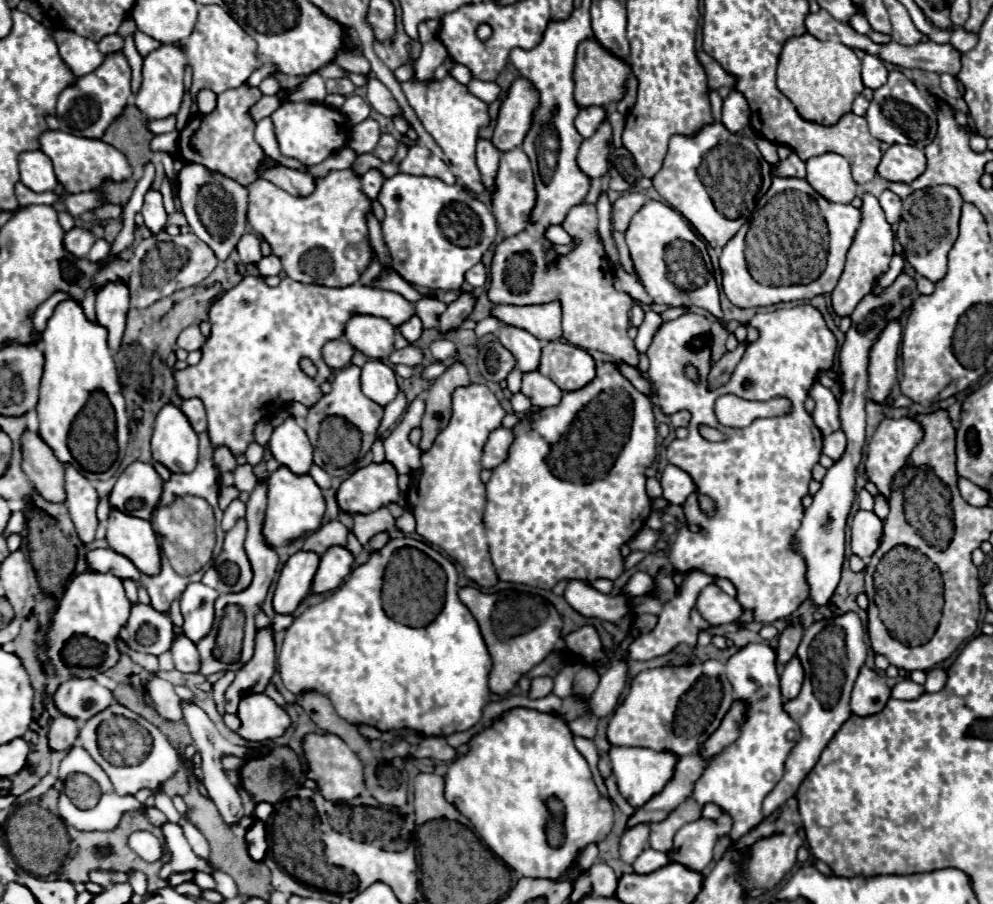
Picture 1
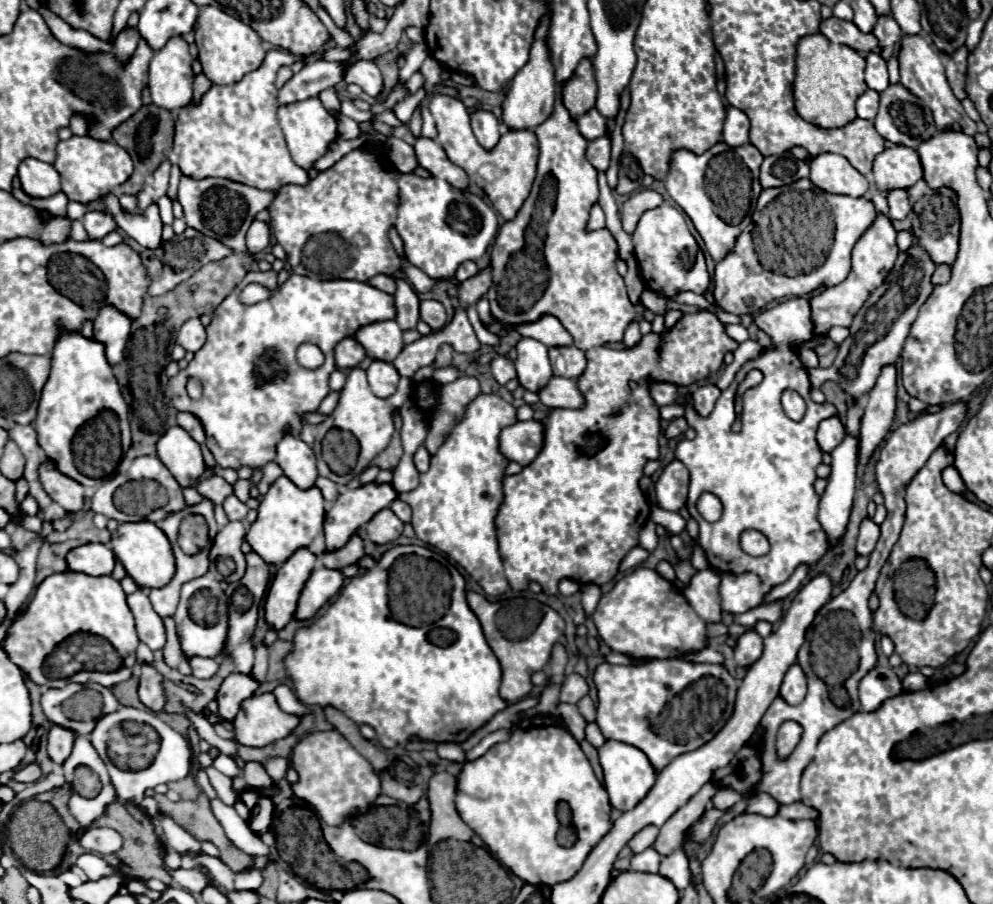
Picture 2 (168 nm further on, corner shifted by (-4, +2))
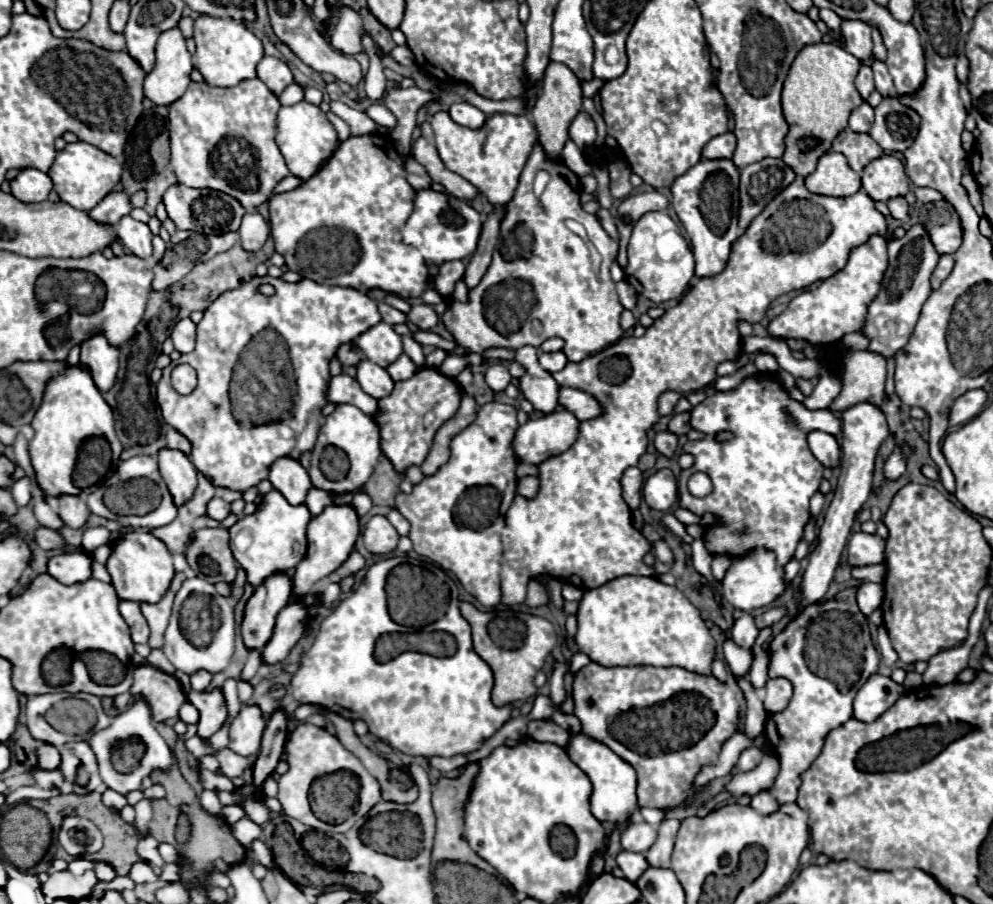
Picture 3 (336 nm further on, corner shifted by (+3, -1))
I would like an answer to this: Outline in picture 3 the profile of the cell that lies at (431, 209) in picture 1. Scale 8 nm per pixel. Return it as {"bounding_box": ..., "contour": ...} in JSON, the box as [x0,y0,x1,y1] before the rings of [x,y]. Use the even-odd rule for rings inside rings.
{"bounding_box":[403,190,483,274],"contour":[[[421,190],[415,196],[415,210],[403,228],[403,242],[407,246],[417,248],[425,256],[431,274],[435,274],[439,264],[449,260],[463,260],[475,252],[481,234],[481,224],[483,220],[479,212],[467,206],[465,200],[435,190]]]}

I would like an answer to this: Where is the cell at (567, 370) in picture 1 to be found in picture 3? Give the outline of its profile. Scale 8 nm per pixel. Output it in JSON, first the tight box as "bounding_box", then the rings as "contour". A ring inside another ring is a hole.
{"bounding_box":[539,352,567,372],"contour":[[[541,352],[541,354],[539,354],[539,364],[541,364],[541,368],[545,368],[547,372],[559,372],[559,370],[565,368],[567,356],[565,356],[563,352],[549,352],[549,354]]]}

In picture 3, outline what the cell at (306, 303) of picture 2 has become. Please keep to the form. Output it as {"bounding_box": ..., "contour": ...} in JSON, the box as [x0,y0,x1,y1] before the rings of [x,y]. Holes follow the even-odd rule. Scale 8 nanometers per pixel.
{"bounding_box":[157,276,381,492],"contour":[[[255,276],[249,284],[223,292],[205,310],[203,320],[197,324],[195,350],[181,354],[179,360],[163,368],[163,376],[157,384],[157,404],[163,420],[191,442],[191,462],[213,486],[237,492],[257,486],[269,476],[269,468],[277,458],[287,456],[297,460],[313,450],[319,430],[317,418],[327,404],[327,388],[331,380],[329,360],[343,342],[353,342],[361,332],[369,330],[377,322],[381,322],[377,304],[353,288],[325,286],[307,278],[297,284],[289,284],[281,278]],[[261,282],[269,282],[275,288],[275,294],[261,294]],[[261,328],[277,330],[287,342],[297,377],[295,410],[290,417],[269,424],[269,428],[241,428],[233,416],[229,416],[229,376],[241,348],[245,348],[245,344],[261,332]],[[181,362],[193,366],[199,380],[197,388],[187,396],[179,394],[171,386],[169,378],[175,364]]]}

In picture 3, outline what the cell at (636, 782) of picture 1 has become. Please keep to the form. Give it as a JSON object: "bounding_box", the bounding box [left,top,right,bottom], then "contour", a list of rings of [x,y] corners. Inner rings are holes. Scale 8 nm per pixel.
{"bounding_box":[565,732,639,824],"contour":[[[575,732],[571,734],[569,746],[565,748],[567,756],[589,776],[591,784],[593,784],[593,792],[591,792],[591,814],[599,820],[599,822],[613,822],[613,824],[625,824],[629,822],[629,818],[633,814],[637,814],[639,804],[637,804],[637,776],[633,772],[633,768],[629,764],[625,764],[613,750],[605,748],[605,744],[585,736],[583,732]]]}

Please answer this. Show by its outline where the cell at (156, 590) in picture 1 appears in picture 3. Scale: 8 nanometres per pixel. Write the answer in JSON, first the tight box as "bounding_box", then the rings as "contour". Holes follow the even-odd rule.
{"bounding_box":[141,572,185,648],"contour":[[[177,572],[173,582],[171,582],[169,592],[157,604],[141,604],[141,612],[143,612],[143,616],[145,616],[145,620],[151,628],[151,634],[149,634],[149,646],[151,648],[161,648],[163,646],[163,632],[169,624],[173,596],[175,596],[175,592],[177,592],[177,588],[183,580],[185,580],[185,574]]]}

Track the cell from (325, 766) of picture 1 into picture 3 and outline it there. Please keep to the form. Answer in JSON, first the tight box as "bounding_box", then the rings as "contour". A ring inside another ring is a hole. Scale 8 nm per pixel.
{"bounding_box":[277,724,381,834],"contour":[[[299,724],[291,734],[289,734],[289,740],[285,744],[285,758],[287,758],[287,764],[289,764],[289,770],[279,778],[279,794],[277,794],[277,800],[281,802],[283,806],[283,812],[315,830],[321,830],[321,832],[327,832],[327,834],[333,834],[333,832],[347,832],[359,818],[363,818],[379,800],[381,800],[381,790],[379,790],[379,784],[377,780],[365,770],[365,766],[333,736],[329,734],[325,728],[319,728],[319,726],[313,726],[313,724]],[[337,770],[351,770],[353,774],[357,774],[361,778],[361,794],[359,794],[359,810],[349,818],[345,820],[343,824],[339,826],[331,826],[331,824],[325,824],[321,820],[317,820],[309,808],[309,800],[307,800],[307,792],[309,792],[309,786],[315,778],[323,776],[323,774],[331,774],[331,772],[337,772]]]}

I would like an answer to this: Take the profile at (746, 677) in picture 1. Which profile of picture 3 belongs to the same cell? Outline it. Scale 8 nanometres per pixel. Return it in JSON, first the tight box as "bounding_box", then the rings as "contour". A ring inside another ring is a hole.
{"bounding_box":[731,614,759,648],"contour":[[[741,614],[741,616],[735,620],[733,628],[731,628],[731,638],[733,638],[733,642],[739,644],[739,646],[743,646],[743,648],[751,648],[757,636],[759,636],[759,628],[755,626],[753,616],[751,616],[751,614]]]}

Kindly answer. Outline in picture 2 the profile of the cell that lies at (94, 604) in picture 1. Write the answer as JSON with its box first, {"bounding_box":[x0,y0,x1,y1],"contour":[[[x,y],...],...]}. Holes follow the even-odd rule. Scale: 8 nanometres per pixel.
{"bounding_box":[4,573,138,687],"contour":[[[56,573],[38,587],[30,607],[16,617],[12,627],[8,629],[4,651],[8,657],[32,677],[34,683],[42,687],[58,687],[62,684],[60,680],[49,680],[42,671],[44,657],[60,643],[68,633],[76,633],[76,629],[88,629],[88,633],[100,633],[100,637],[108,637],[112,641],[112,647],[122,653],[124,657],[124,667],[111,673],[93,671],[80,671],[72,677],[68,677],[68,683],[100,683],[104,687],[112,687],[132,675],[132,665],[136,663],[136,647],[138,647],[138,635],[134,629],[134,617],[132,611],[126,603],[126,593],[112,575],[102,575],[102,577],[92,577],[86,573]]]}

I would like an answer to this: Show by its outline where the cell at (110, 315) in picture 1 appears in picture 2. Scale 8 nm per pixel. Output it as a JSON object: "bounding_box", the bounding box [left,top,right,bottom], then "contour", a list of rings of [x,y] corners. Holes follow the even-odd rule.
{"bounding_box":[94,305,130,365],"contour":[[[104,305],[94,319],[94,337],[96,341],[104,341],[110,365],[116,365],[124,359],[126,341],[130,337],[130,323],[130,317],[118,311],[114,305]]]}

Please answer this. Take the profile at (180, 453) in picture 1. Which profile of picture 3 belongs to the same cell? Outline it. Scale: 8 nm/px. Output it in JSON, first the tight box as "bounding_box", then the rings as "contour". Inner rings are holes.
{"bounding_box":[157,448,197,506],"contour":[[[163,448],[157,456],[163,480],[173,496],[175,506],[183,506],[193,498],[197,488],[197,470],[183,452]]]}

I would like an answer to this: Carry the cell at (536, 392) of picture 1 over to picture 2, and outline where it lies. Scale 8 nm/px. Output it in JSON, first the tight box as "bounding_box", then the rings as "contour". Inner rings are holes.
{"bounding_box":[538,377,584,409],"contour":[[[552,377],[540,391],[538,391],[540,403],[556,409],[556,407],[568,407],[568,409],[578,409],[584,399],[580,397],[580,391],[576,389],[576,383],[566,377]]]}

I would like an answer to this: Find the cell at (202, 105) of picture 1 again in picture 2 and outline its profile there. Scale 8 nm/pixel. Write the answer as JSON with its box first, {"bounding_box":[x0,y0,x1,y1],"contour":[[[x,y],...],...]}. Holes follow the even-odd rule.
{"bounding_box":[192,75,212,103],"contour":[[[196,75],[196,79],[194,79],[194,97],[192,97],[192,101],[194,103],[200,103],[200,99],[202,99],[202,95],[208,91],[212,87],[212,83],[206,79],[206,75]]]}

